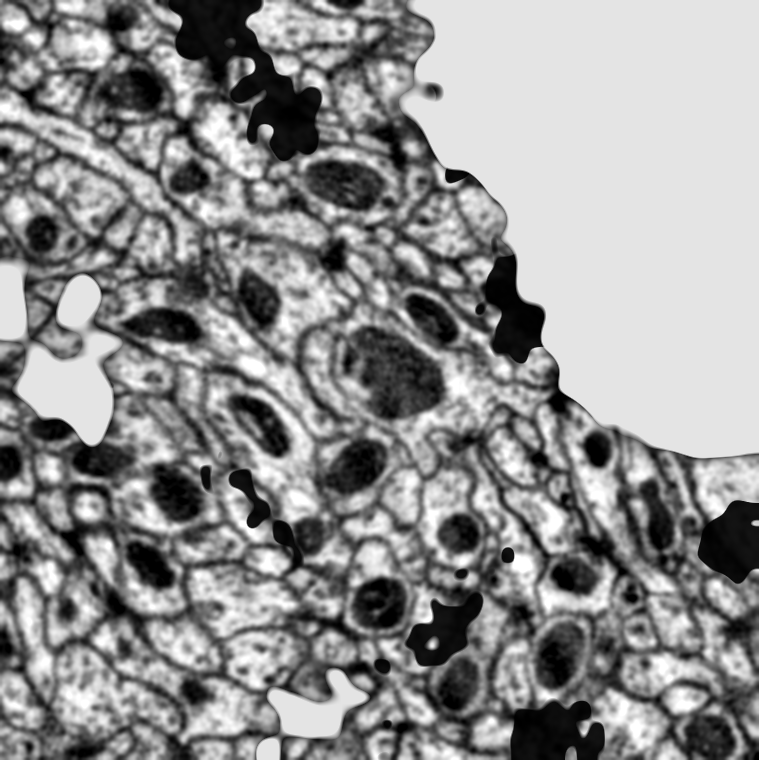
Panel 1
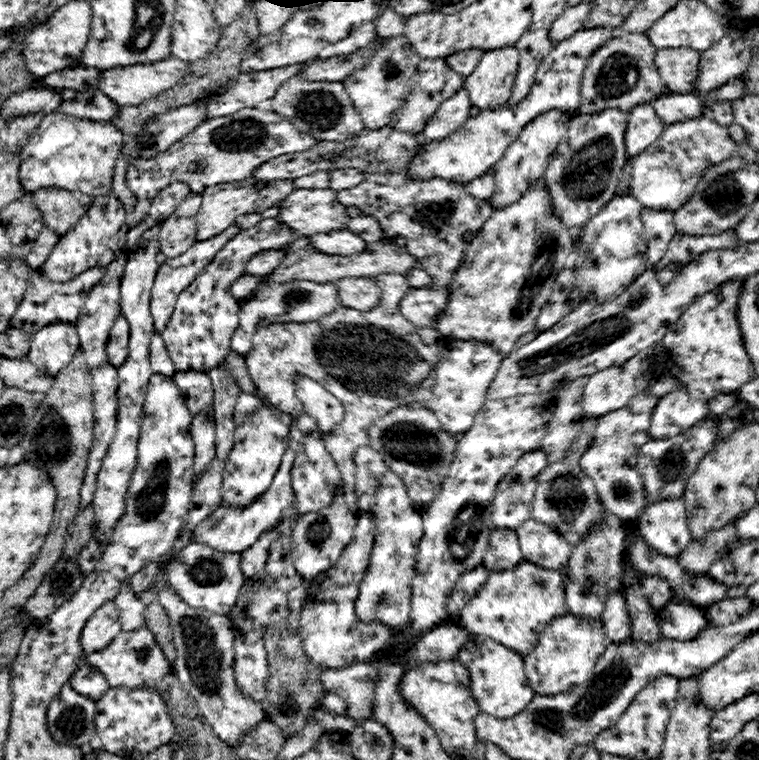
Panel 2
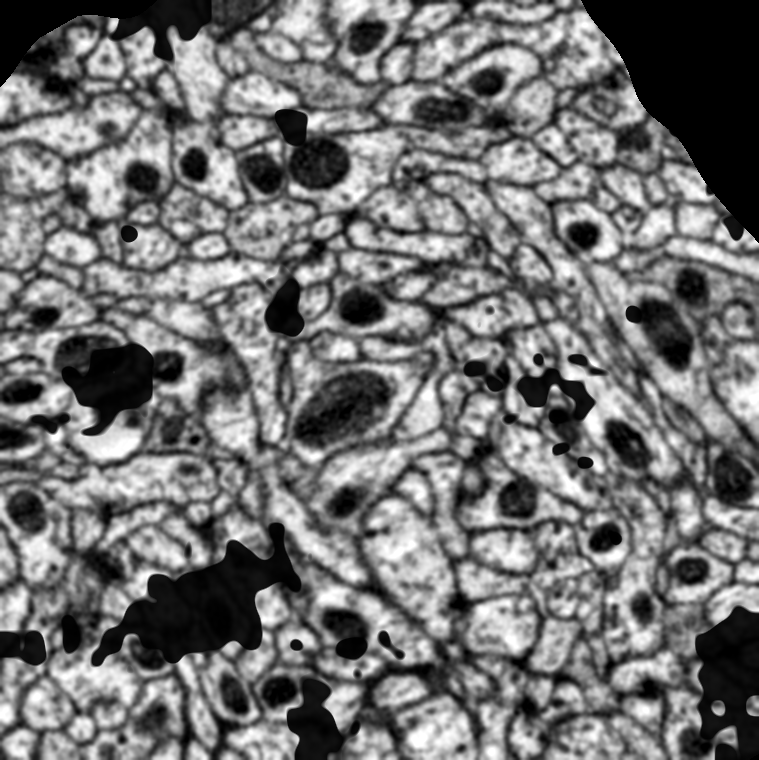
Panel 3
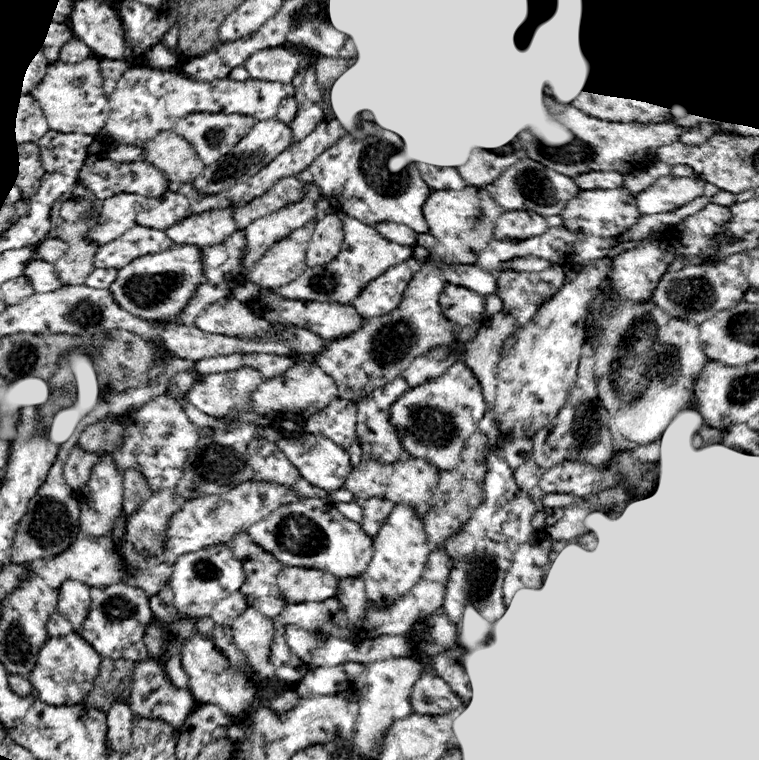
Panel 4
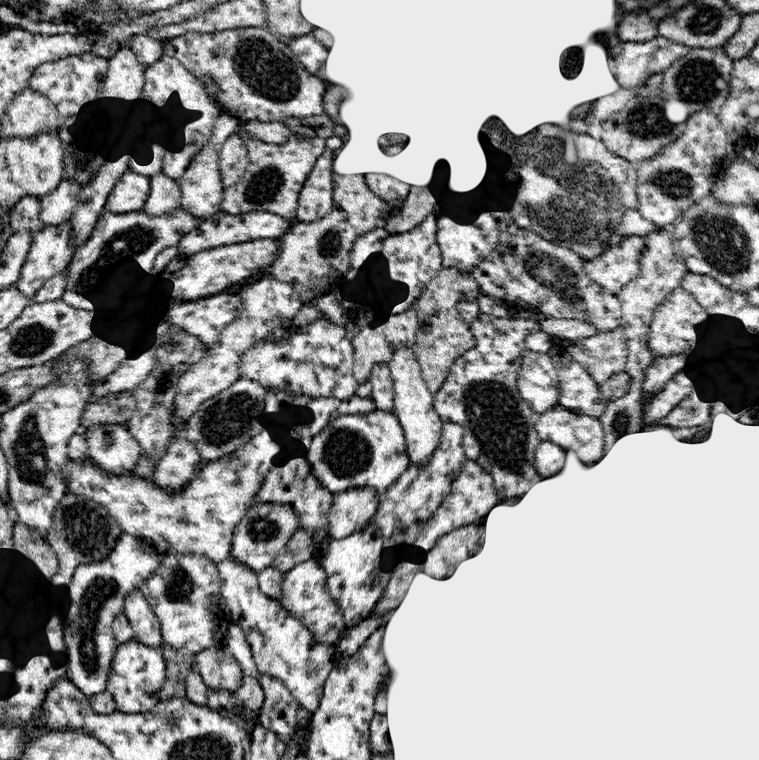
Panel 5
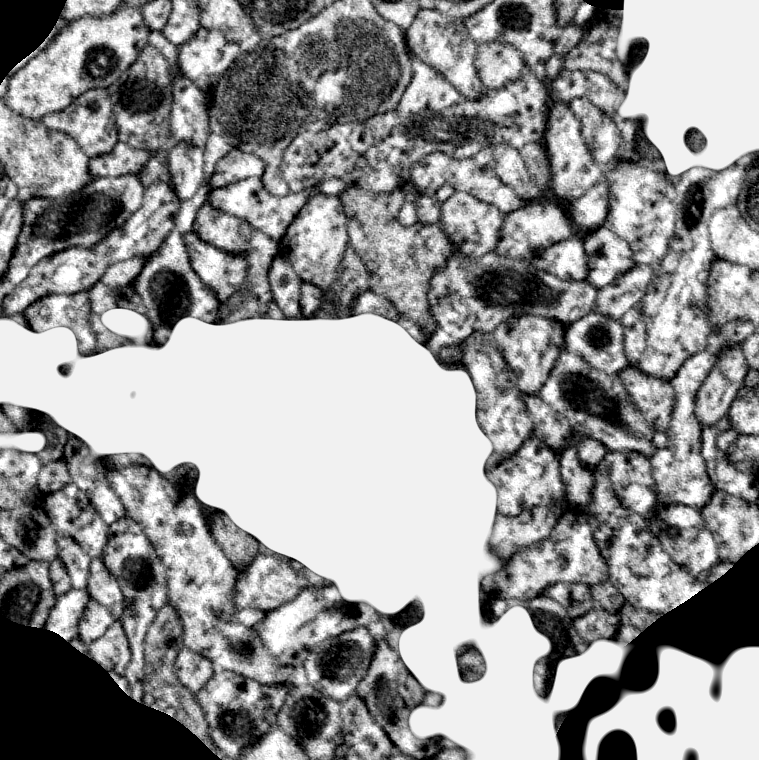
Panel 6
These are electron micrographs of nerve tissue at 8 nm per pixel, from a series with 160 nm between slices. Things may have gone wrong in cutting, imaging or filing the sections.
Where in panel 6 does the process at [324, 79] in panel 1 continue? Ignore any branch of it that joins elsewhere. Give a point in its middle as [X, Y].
[186, 164]

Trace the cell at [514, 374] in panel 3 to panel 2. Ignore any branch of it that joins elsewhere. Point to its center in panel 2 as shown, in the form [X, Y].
[196, 390]

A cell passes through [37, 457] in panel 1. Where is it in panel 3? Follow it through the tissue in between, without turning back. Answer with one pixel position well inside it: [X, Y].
[161, 711]

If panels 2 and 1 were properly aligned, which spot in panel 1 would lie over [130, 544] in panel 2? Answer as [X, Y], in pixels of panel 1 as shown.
[631, 544]

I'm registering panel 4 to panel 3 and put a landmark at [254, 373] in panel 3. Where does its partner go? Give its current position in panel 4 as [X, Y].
[506, 361]

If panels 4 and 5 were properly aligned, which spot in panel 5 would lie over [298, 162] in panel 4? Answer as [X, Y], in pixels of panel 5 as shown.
[163, 91]

